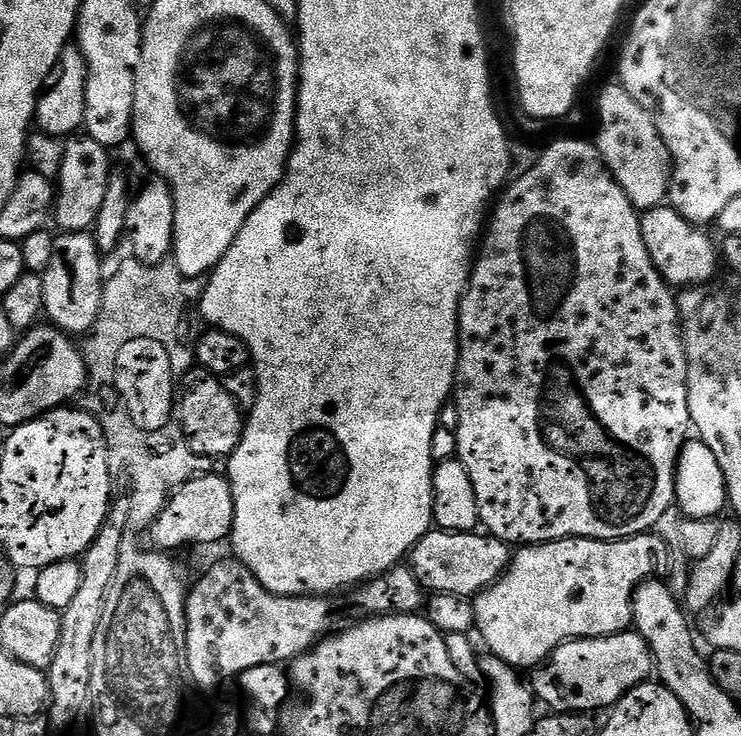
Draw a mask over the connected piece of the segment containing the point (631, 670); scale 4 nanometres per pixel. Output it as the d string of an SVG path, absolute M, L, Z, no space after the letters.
M629 630L613 636L567 640L559 644L548 659L535 669L530 684L537 697L544 696L553 713L592 714L595 708L611 709L631 688L653 675L652 652L639 632Z

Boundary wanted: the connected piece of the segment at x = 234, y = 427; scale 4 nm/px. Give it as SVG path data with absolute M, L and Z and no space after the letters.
M199 366L189 367L188 370L188 373L183 373L182 391L178 396L178 424L180 420L184 440L188 443L187 451L193 456L227 458L244 437L245 413L238 402L230 398L221 377Z

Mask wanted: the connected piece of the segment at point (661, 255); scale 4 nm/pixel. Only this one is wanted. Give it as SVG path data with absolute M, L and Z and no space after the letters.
M661 206L651 208L646 213L643 213L640 218L642 226L642 238L646 242L646 250L650 250L650 258L654 262L654 266L663 274L664 279L669 285L677 286L704 286L709 283L708 280L716 272L716 256L718 260L718 248L712 245L712 240L707 236L707 231L701 230L697 225L690 223L688 220L683 220L679 212L671 206Z

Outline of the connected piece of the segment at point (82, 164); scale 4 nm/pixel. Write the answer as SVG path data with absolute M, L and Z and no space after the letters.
M86 134L77 135L65 143L62 170L58 177L58 195L54 205L54 224L56 220L61 233L95 229L98 210L102 210L102 202L106 198L108 178L114 172L108 156L109 149L94 142Z

